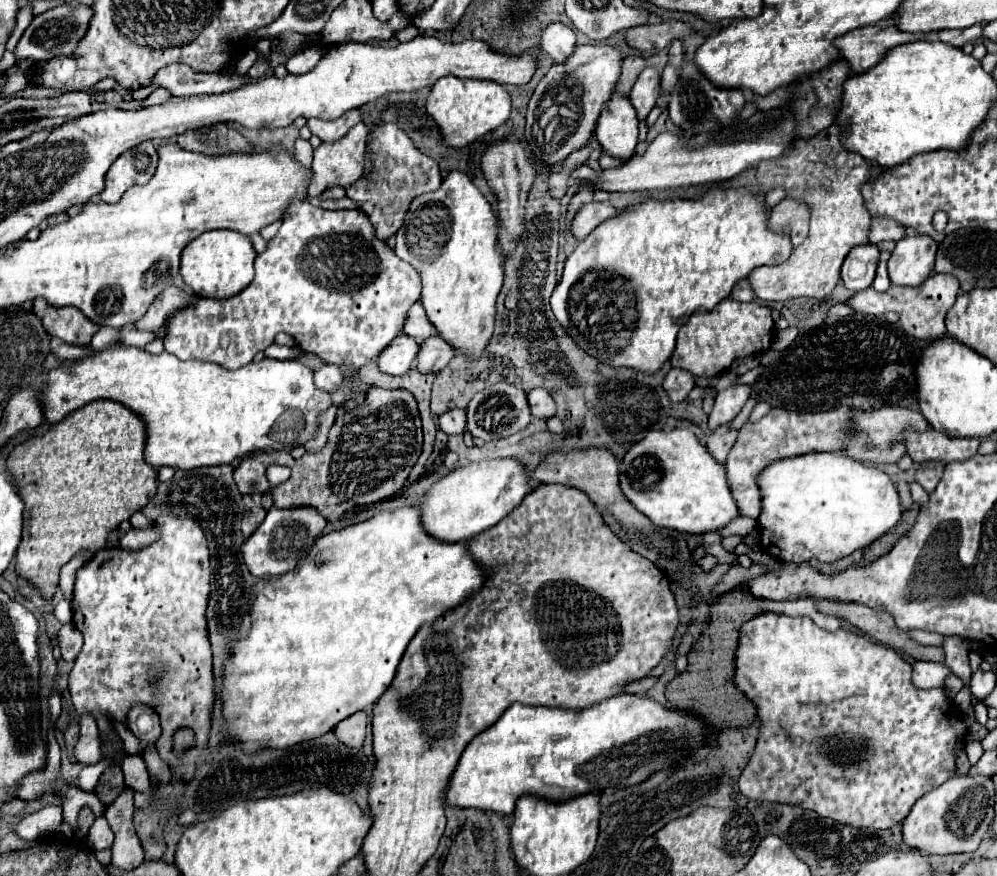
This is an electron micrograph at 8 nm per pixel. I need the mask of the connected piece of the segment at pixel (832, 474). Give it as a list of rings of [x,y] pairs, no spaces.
[[[807,453],[771,463],[759,475],[763,509],[757,519],[761,529],[761,547],[765,553],[793,563],[805,563],[817,557],[821,563],[835,563],[857,549],[869,547],[873,541],[891,531],[901,515],[899,493],[887,473],[869,463],[859,463],[843,453]]]

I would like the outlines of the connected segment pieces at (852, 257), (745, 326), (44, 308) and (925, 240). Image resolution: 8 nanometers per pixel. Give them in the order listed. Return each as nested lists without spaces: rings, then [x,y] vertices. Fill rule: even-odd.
[[[873,243],[859,245],[849,251],[845,257],[843,269],[841,269],[841,279],[847,289],[851,291],[863,291],[871,287],[875,279],[875,269],[879,263],[879,249]]]
[[[725,299],[713,311],[695,313],[689,317],[689,321],[681,327],[677,335],[675,357],[671,357],[671,363],[673,367],[691,371],[695,377],[715,377],[721,371],[729,369],[733,361],[769,349],[773,327],[775,323],[769,307],[755,301],[739,303],[735,299]]]
[[[43,297],[33,301],[33,313],[43,319],[45,329],[71,345],[89,345],[91,337],[97,333],[99,325],[91,323],[75,307],[53,307]]]
[[[929,235],[903,237],[897,241],[889,259],[889,277],[893,285],[921,285],[933,269],[937,243]]]

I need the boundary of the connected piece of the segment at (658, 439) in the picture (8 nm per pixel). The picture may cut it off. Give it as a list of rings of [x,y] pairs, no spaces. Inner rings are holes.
[[[689,429],[651,431],[635,443],[619,463],[619,479],[625,497],[655,525],[707,533],[729,525],[739,517],[739,507],[729,491],[725,465],[713,459],[705,445]]]

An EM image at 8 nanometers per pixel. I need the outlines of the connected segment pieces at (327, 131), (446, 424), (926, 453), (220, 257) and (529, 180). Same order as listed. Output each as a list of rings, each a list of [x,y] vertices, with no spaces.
[[[351,109],[339,119],[333,121],[323,121],[323,119],[309,119],[307,127],[311,129],[313,135],[317,135],[321,141],[337,141],[341,139],[353,125],[357,125],[363,119],[361,109]]]
[[[451,409],[451,411],[445,411],[441,413],[438,418],[439,427],[443,433],[447,435],[457,435],[457,433],[463,433],[465,431],[465,411],[463,409]]]
[[[929,429],[925,433],[913,433],[909,431],[907,435],[901,435],[907,443],[907,451],[913,459],[913,463],[927,463],[927,461],[941,461],[941,463],[951,463],[951,461],[965,461],[977,455],[977,449],[981,445],[979,439],[957,439],[957,437],[947,437],[941,431]]]
[[[215,229],[199,235],[181,253],[181,277],[197,297],[227,299],[243,291],[253,281],[253,261],[257,253],[251,239],[229,229]]]
[[[505,139],[497,145],[491,145],[483,155],[483,175],[489,183],[489,187],[495,191],[499,199],[499,215],[501,215],[501,227],[499,227],[499,247],[503,255],[509,255],[515,249],[515,241],[525,231],[523,223],[523,205],[527,201],[527,193],[533,185],[533,179],[537,175],[535,167],[531,165],[527,153],[519,145],[517,139]]]

